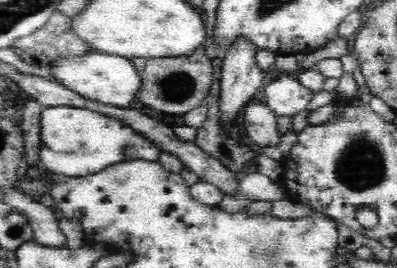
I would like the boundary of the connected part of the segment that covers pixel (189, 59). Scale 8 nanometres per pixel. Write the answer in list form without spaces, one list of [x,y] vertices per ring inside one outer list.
[[[205,42],[194,46],[189,54],[164,57],[127,57],[140,78],[134,90],[135,100],[168,114],[184,115],[204,102],[211,84],[212,66],[205,52]]]

